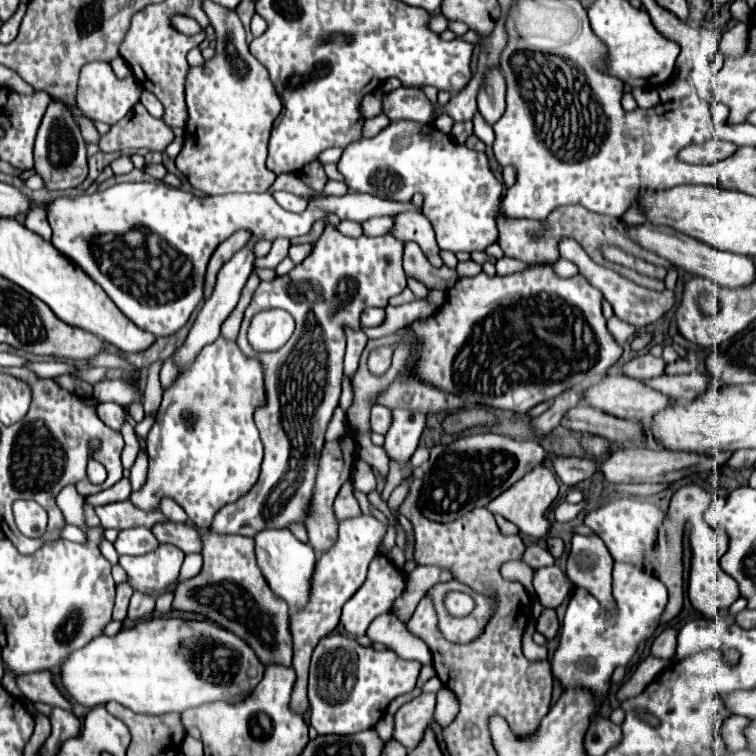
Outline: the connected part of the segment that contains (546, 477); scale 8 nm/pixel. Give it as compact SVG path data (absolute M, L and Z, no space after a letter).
M538 466L532 472L528 472L524 478L520 478L504 494L500 494L498 498L494 498L486 508L492 514L500 514L506 520L510 520L512 524L516 524L522 534L528 534L528 536L534 536L534 538L542 538L542 536L546 536L550 532L550 526L552 526L544 518L544 512L550 508L550 504L556 500L556 496L558 496L556 474L550 468L546 468L546 466Z

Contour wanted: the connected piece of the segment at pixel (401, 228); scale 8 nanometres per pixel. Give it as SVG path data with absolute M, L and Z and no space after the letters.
M406 212L404 216L400 218L394 218L396 224L394 224L394 230L392 234L396 238L404 238L404 240L412 240L416 242L424 256L428 258L428 262L432 266L442 266L442 258L440 258L440 248L436 244L436 234L434 234L434 228L432 228L432 222L420 214L420 212Z

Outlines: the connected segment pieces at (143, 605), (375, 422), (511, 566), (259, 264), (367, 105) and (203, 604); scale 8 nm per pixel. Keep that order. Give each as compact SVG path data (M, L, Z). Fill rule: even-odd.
M134 592L128 608L128 618L138 622L142 618L148 618L152 612L154 612L154 600L150 596L140 596L138 592Z
M372 406L372 412L370 412L370 428L372 432L376 434L386 434L388 428L390 428L390 408L384 408L384 406Z
M506 562L502 566L502 576L508 580L518 580L524 584L524 588L528 588L532 592L532 574L534 570L528 568L528 564L524 562Z
M276 238L272 242L272 250L268 252L268 256L264 258L258 258L256 260L256 268L276 268L286 256L288 256L288 248L290 248L290 240L288 238Z
M376 90L362 100L362 112L366 118L374 118L382 112L382 98L384 98L384 92Z
M204 532L204 568L198 576L178 582L174 590L172 610L202 614L218 626L244 638L244 642L256 652L264 666L280 664L292 666L292 634L290 634L290 610L284 600L276 598L264 580L256 554L254 538L228 536L216 532Z

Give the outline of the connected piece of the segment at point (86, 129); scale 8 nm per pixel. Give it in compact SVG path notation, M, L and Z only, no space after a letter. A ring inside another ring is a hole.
M74 110L74 116L76 116L76 120L80 120L80 126L82 126L82 136L84 136L84 140L86 140L88 144L98 144L98 140L100 140L100 134L98 134L98 130L96 130L94 122L90 122L90 120L84 120L84 116L80 116L80 112L76 112L76 110Z

